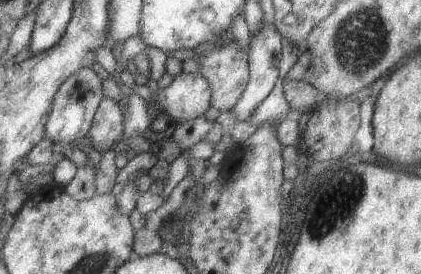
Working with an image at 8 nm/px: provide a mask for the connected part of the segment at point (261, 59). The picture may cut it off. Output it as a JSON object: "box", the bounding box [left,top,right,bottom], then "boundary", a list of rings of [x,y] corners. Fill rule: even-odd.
{"box":[234,23,282,121],"boundary":[[[274,23],[261,29],[250,41],[251,78],[242,99],[234,108],[237,121],[246,121],[252,111],[274,91],[280,79],[282,38]]]}

